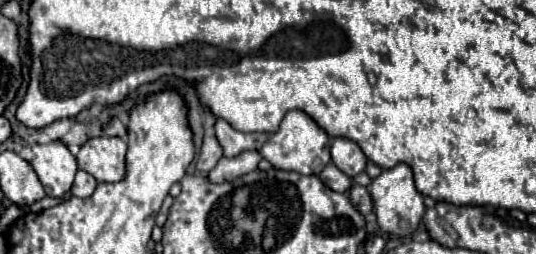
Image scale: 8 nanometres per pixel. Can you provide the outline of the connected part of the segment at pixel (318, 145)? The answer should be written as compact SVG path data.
M292 110L284 116L278 132L262 146L260 154L278 170L290 170L300 174L320 174L330 162L330 136L302 110Z

